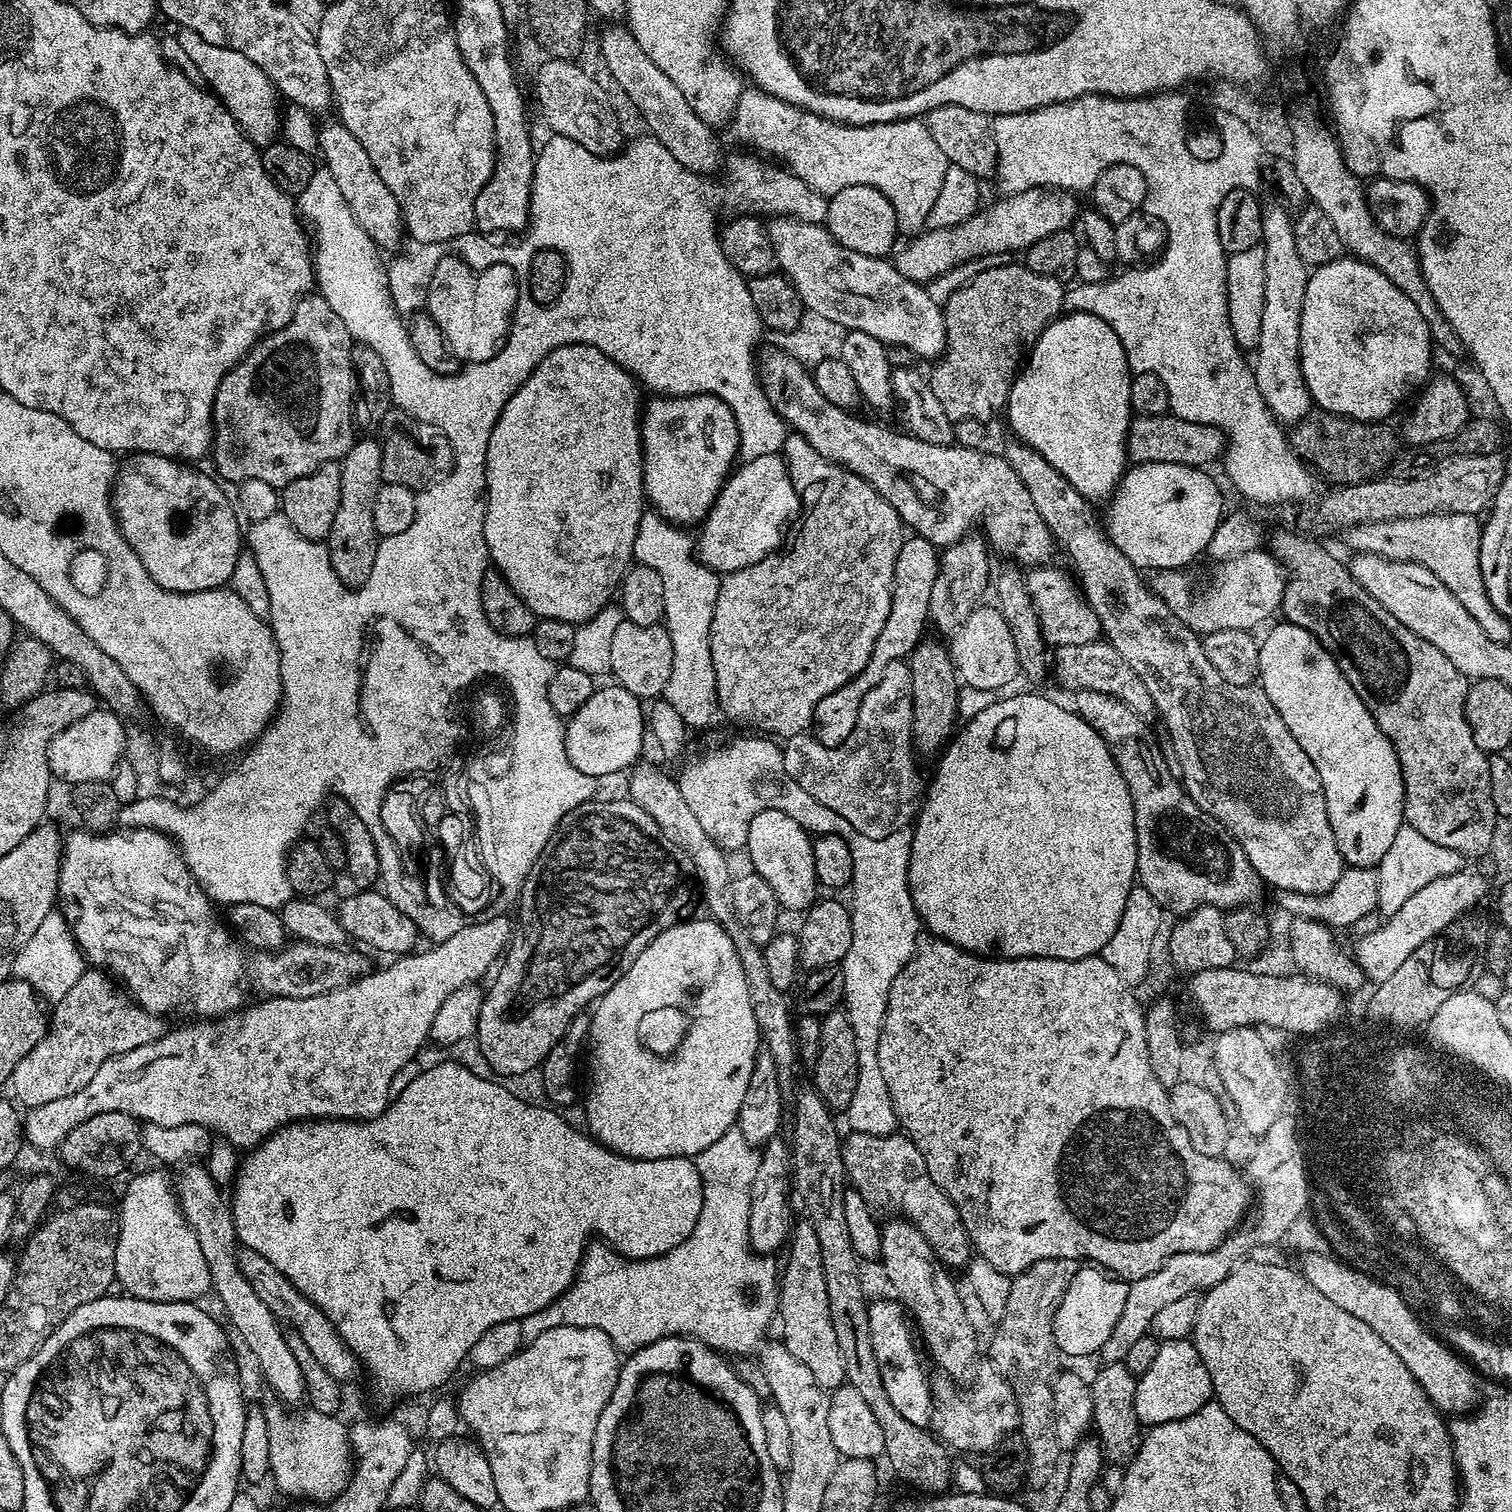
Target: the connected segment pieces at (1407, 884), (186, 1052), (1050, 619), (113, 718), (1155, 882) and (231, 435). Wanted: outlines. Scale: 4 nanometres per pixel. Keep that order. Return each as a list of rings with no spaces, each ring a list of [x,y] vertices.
[[[1408,823],[1400,825],[1398,834],[1394,834],[1394,843],[1390,850],[1382,858],[1374,872],[1377,884],[1377,902],[1375,907],[1385,917],[1393,916],[1402,906],[1406,906],[1407,900],[1418,894],[1422,886],[1434,882],[1434,878],[1446,878],[1450,874],[1458,874],[1465,871],[1466,857],[1458,854],[1458,850],[1450,850],[1446,846],[1438,846],[1438,842],[1430,842],[1418,830],[1414,830]]]
[[[507,915],[495,916],[486,922],[478,922],[458,930],[450,938],[436,942],[433,948],[428,948],[425,952],[421,950],[413,951],[399,958],[393,959],[392,964],[385,968],[369,971],[358,980],[353,980],[351,984],[335,988],[329,992],[323,992],[310,998],[294,998],[293,996],[273,996],[261,999],[261,1004],[245,1007],[239,1014],[228,1014],[215,1022],[192,1022],[189,1028],[180,1028],[174,1032],[165,1031],[163,1036],[159,1036],[154,1042],[146,1046],[138,1046],[138,1050],[130,1050],[126,1054],[118,1054],[102,1066],[98,1066],[94,1078],[82,1086],[82,1090],[77,1090],[74,1094],[66,1094],[66,1098],[58,1098],[54,1102],[46,1102],[46,1106],[38,1106],[31,1109],[22,1120],[22,1136],[36,1148],[59,1149],[61,1142],[74,1130],[74,1126],[82,1126],[82,1122],[94,1118],[94,1114],[103,1112],[117,1112],[118,1114],[130,1114],[138,1122],[156,1124],[160,1129],[168,1127],[180,1127],[187,1124],[197,1124],[213,1133],[219,1134],[223,1139],[233,1145],[236,1150],[251,1150],[256,1145],[261,1144],[266,1137],[271,1136],[280,1128],[287,1124],[303,1122],[305,1120],[377,1120],[380,1115],[388,1109],[390,1103],[390,1082],[394,1082],[394,1074],[402,1070],[402,1066],[413,1063],[417,1059],[420,1047],[430,1040],[432,1023],[442,1006],[459,988],[467,988],[473,982],[480,982],[484,975],[487,977],[493,971],[494,965],[501,959],[502,953],[509,947],[514,935],[514,924],[508,921]]]
[[[1036,566],[1027,573],[1026,585],[1034,610],[1040,619],[1040,635],[1045,645],[1056,648],[1082,646],[1086,642],[1101,639],[1098,614],[1094,614],[1091,605],[1078,591],[1078,584],[1071,575],[1067,576],[1060,568]]]
[[[109,710],[86,714],[74,726],[66,726],[52,739],[48,747],[48,765],[57,781],[65,780],[68,786],[82,782],[108,780],[126,756],[125,721]]]
[[[1083,690],[1075,693],[1076,704],[1074,703],[1074,711],[1076,715],[1081,716],[1094,731],[1102,738],[1102,742],[1106,742],[1106,746],[1110,750],[1110,754],[1114,758],[1114,762],[1118,766],[1118,770],[1122,774],[1122,778],[1126,778],[1126,786],[1130,790],[1130,798],[1134,806],[1134,826],[1136,827],[1136,874],[1138,877],[1139,887],[1144,887],[1158,903],[1164,908],[1169,908],[1175,914],[1187,914],[1196,908],[1209,907],[1221,910],[1231,910],[1233,908],[1242,908],[1245,906],[1255,905],[1256,899],[1266,891],[1266,885],[1261,880],[1259,874],[1254,870],[1254,866],[1250,866],[1250,862],[1246,858],[1246,854],[1242,850],[1242,846],[1230,833],[1224,831],[1224,828],[1214,818],[1210,818],[1210,814],[1204,811],[1194,803],[1188,796],[1188,791],[1184,789],[1183,783],[1178,779],[1177,773],[1168,769],[1168,764],[1164,761],[1164,756],[1158,749],[1152,748],[1152,732],[1148,729],[1149,725],[1140,719],[1138,714],[1134,714],[1134,710],[1130,710],[1130,706],[1126,706],[1122,702],[1118,702],[1118,698],[1114,698],[1110,694],[1102,694],[1101,692],[1086,692]]]
[[[319,294],[303,296],[296,304],[294,314],[286,326],[282,326],[276,332],[269,332],[261,338],[241,360],[234,365],[222,378],[218,386],[218,394],[214,398],[212,407],[212,451],[210,460],[216,463],[215,475],[221,481],[233,480],[233,485],[238,486],[244,480],[257,480],[258,482],[270,482],[277,490],[283,490],[287,484],[294,482],[294,478],[306,478],[306,474],[314,474],[322,466],[343,460],[344,456],[354,443],[354,421],[352,419],[352,401],[354,399],[354,377],[352,374],[352,350],[354,341],[352,335],[346,330],[342,318],[334,314],[330,302]]]

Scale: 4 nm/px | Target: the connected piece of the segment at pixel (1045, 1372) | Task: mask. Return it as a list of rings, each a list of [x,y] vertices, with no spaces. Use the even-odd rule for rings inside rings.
[[[1046,1258],[1034,1262],[1025,1272],[1011,1277],[1010,1294],[1006,1298],[1006,1314],[1002,1314],[1002,1318],[995,1325],[996,1333],[992,1336],[990,1363],[1002,1374],[1002,1378],[1006,1378],[1010,1390],[1014,1390],[1014,1398],[1020,1411],[1018,1435],[1023,1438],[1028,1451],[1026,1480],[1036,1490],[1039,1489],[1041,1481],[1045,1480],[1045,1477],[1058,1471],[1059,1464],[1056,1463],[1059,1462],[1060,1455],[1062,1455],[1062,1449],[1054,1434],[1054,1418],[1052,1417],[1052,1382],[1061,1367],[1062,1356],[1056,1347],[1052,1323],[1054,1314],[1074,1278],[1077,1267],[1077,1261],[1070,1258]]]

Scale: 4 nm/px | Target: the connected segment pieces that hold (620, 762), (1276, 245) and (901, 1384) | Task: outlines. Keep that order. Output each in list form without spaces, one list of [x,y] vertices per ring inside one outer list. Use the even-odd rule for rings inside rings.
[[[608,682],[608,685],[597,687],[595,692],[586,698],[586,703],[573,716],[567,717],[564,724],[564,754],[568,763],[573,764],[582,774],[600,776],[614,774],[631,769],[641,759],[640,751],[644,748],[646,738],[646,712],[640,709],[641,697],[630,694],[620,684]]]
[[[1264,208],[1262,247],[1266,258],[1266,294],[1262,306],[1262,334],[1258,334],[1254,349],[1258,394],[1262,394],[1269,411],[1284,426],[1304,419],[1313,407],[1300,369],[1300,319],[1310,269],[1302,262],[1298,246],[1294,244],[1292,221],[1291,215],[1287,216],[1276,208]]]
[[[880,1300],[877,1304],[872,1302],[868,1305],[874,1355],[880,1363],[882,1383],[886,1388],[887,1397],[890,1398],[895,1409],[914,1426],[927,1429],[934,1420],[932,1384],[924,1373],[923,1366],[920,1365],[920,1352],[912,1341],[913,1329],[906,1319],[905,1309],[899,1303],[896,1304],[891,1304],[888,1300]]]

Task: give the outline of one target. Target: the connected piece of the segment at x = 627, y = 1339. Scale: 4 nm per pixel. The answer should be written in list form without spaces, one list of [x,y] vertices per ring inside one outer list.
[[[733,1126],[718,1138],[718,1142],[713,1142],[711,1146],[706,1146],[698,1157],[698,1167],[700,1170],[700,1217],[694,1226],[694,1230],[674,1250],[670,1250],[665,1256],[652,1256],[649,1260],[630,1260],[620,1255],[614,1248],[608,1247],[603,1242],[589,1243],[584,1249],[584,1256],[580,1259],[580,1267],[576,1269],[576,1276],[572,1284],[565,1292],[558,1297],[550,1306],[538,1310],[534,1314],[527,1316],[525,1320],[520,1321],[522,1326],[522,1338],[525,1342],[538,1338],[538,1334],[546,1334],[546,1330],[554,1330],[558,1326],[576,1326],[578,1328],[593,1328],[602,1330],[614,1342],[614,1346],[621,1353],[631,1354],[637,1352],[639,1348],[650,1346],[667,1336],[686,1336],[694,1340],[699,1340],[702,1344],[707,1344],[709,1348],[724,1354],[728,1352],[740,1352],[736,1354],[752,1354],[759,1349],[760,1345],[765,1343],[769,1335],[768,1327],[774,1324],[774,1317],[778,1312],[778,1264],[775,1259],[767,1255],[752,1251],[748,1241],[748,1219],[750,1218],[750,1186],[754,1186],[754,1174],[758,1174],[760,1165],[760,1152],[757,1145],[751,1144],[742,1136],[739,1128]]]

